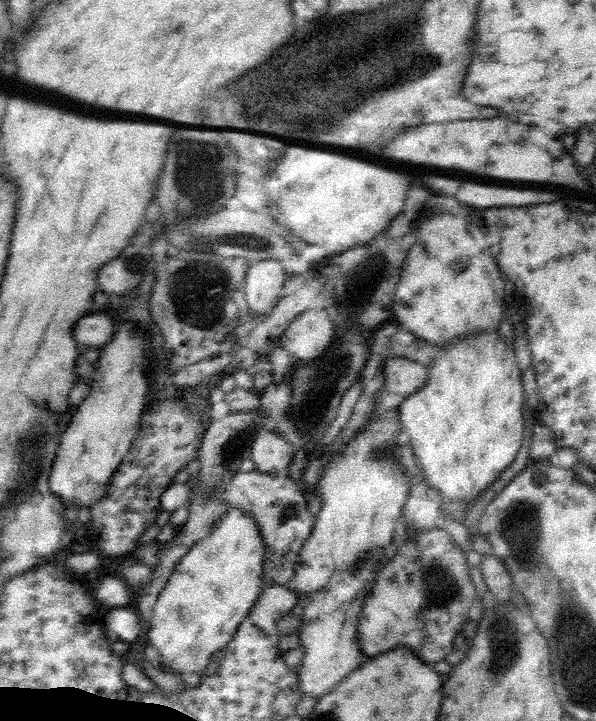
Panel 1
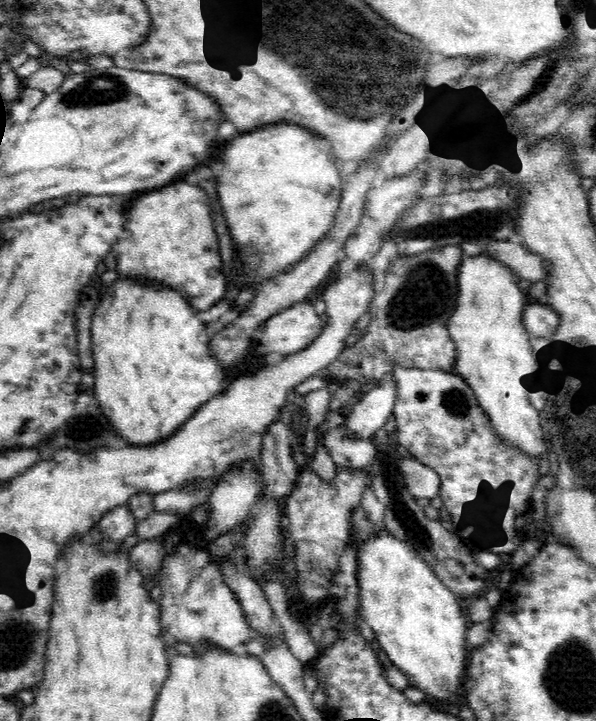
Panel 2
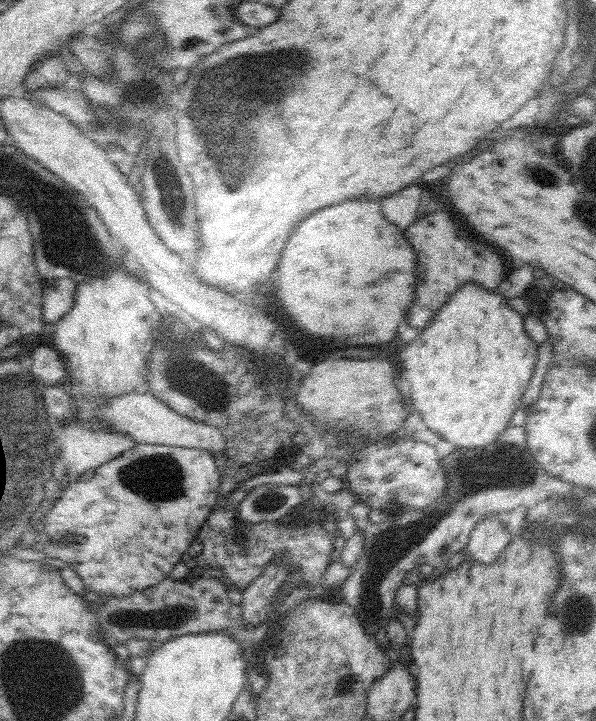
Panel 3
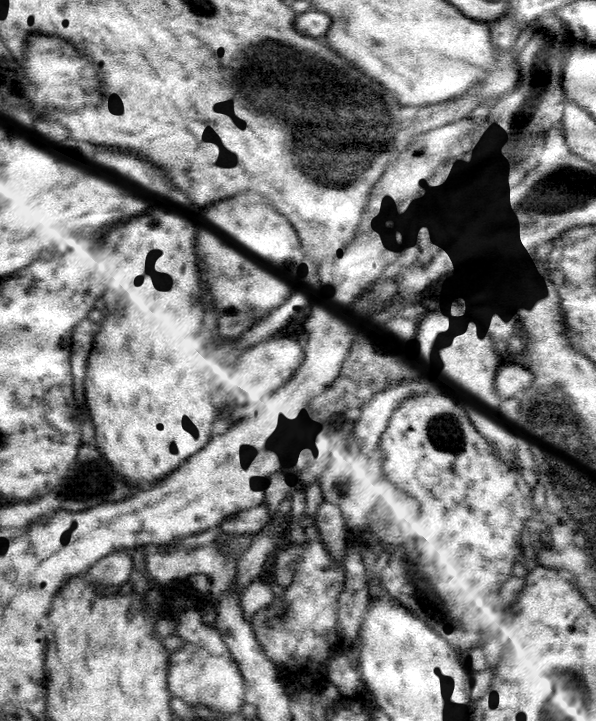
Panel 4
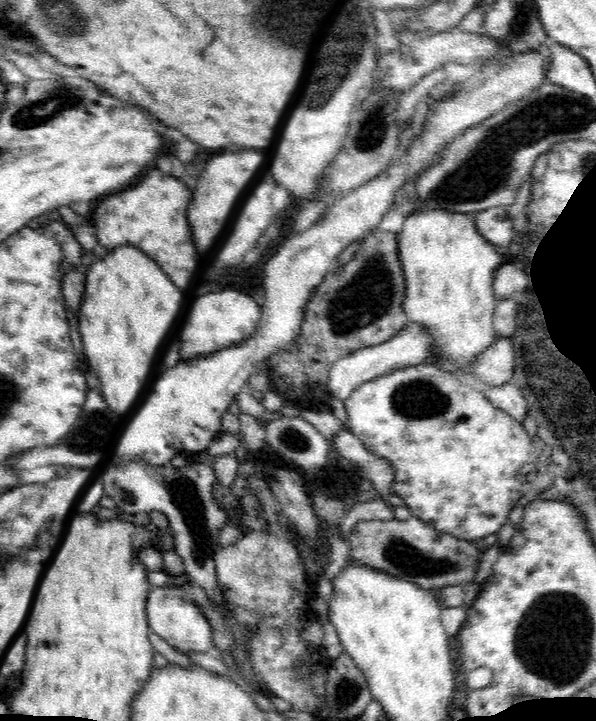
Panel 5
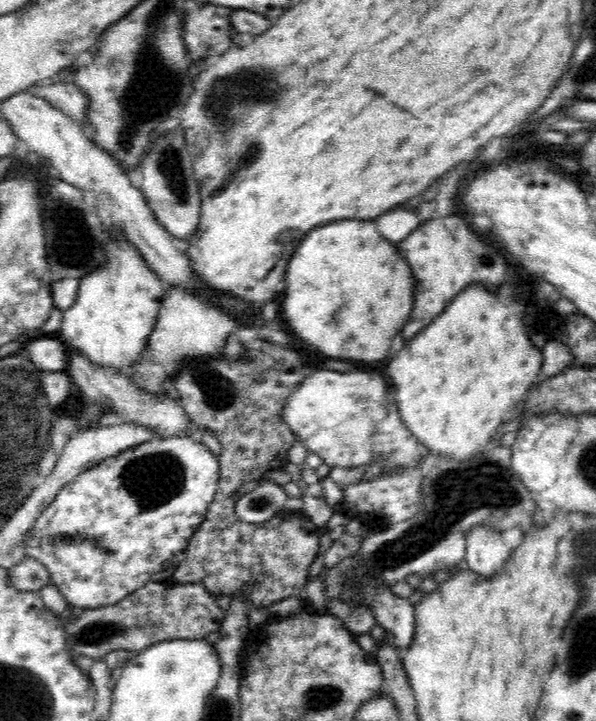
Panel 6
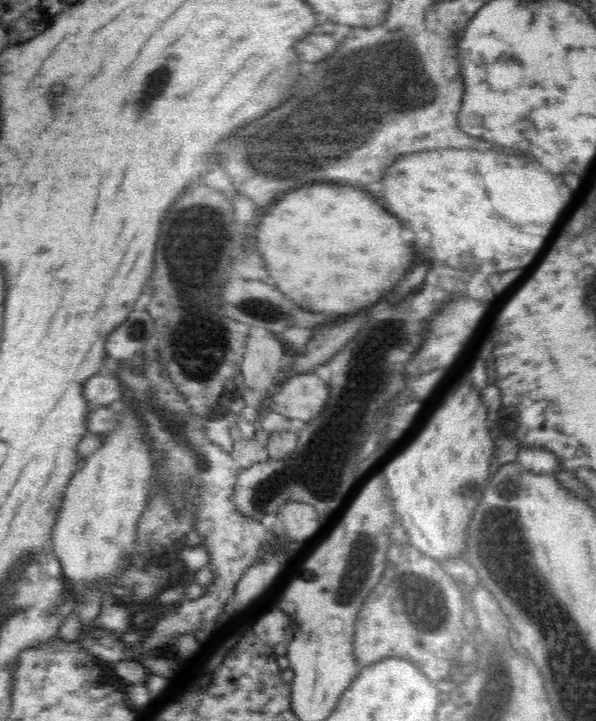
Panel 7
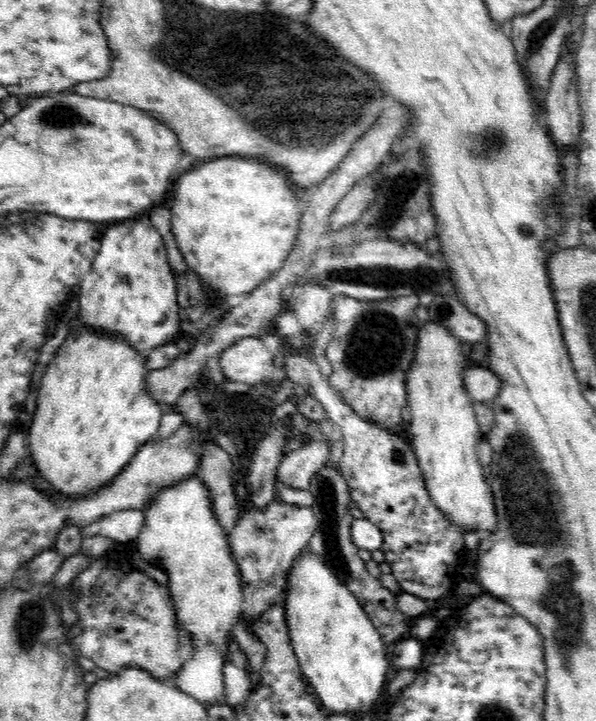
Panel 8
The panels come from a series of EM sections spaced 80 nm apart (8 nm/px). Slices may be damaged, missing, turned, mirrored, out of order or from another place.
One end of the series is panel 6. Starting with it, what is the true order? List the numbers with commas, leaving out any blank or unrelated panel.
6, 3, 5, 4, 2, 8, 1, 7

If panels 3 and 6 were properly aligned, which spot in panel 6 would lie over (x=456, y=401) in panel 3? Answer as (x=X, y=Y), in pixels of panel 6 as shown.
(x=442, y=424)

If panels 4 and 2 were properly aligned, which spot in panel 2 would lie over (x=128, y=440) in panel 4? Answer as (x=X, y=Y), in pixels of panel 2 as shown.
(x=131, y=385)

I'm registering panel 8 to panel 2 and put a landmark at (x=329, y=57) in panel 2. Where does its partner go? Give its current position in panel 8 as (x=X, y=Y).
(x=284, y=89)

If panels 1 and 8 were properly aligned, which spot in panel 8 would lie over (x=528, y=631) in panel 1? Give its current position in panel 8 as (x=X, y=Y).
(x=3, y=627)

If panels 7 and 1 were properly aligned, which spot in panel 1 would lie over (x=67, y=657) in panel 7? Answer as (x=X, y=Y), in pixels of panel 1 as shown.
(x=54, y=598)

